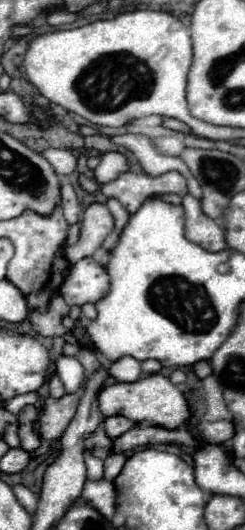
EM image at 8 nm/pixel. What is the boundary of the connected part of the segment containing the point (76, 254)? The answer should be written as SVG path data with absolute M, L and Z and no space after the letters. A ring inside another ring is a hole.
M90 204L82 218L80 240L74 246L64 250L70 264L76 264L84 256L92 256L104 242L104 238L112 232L114 218L108 212L106 204Z

